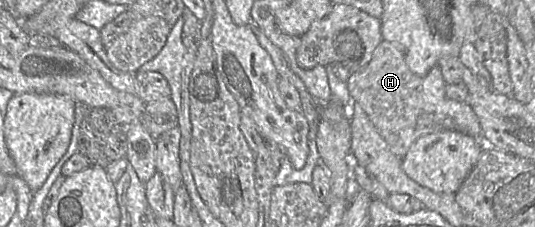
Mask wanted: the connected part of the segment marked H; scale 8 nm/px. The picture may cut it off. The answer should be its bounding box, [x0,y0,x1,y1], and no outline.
[347,40,482,158]

